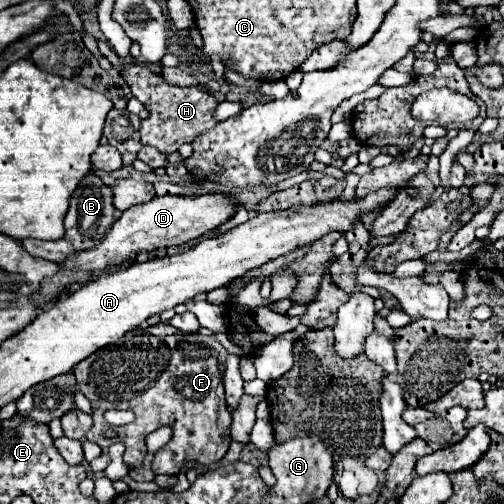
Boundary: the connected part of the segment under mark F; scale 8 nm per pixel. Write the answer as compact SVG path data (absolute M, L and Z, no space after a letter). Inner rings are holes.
M166 324L136 328L118 342L96 350L74 366L76 382L92 404L94 424L86 438L96 442L100 448L108 448L112 442L124 440L124 462L130 468L138 468L146 458L144 438L160 426L172 426L172 440L158 450L150 462L154 474L174 476L188 458L204 466L222 460L230 446L230 416L220 416L220 408L226 408L222 386L224 358L224 346L212 336L186 334ZM110 408L132 410L136 414L136 422L126 426L104 424L102 414ZM106 430L116 430L118 438L106 438Z

